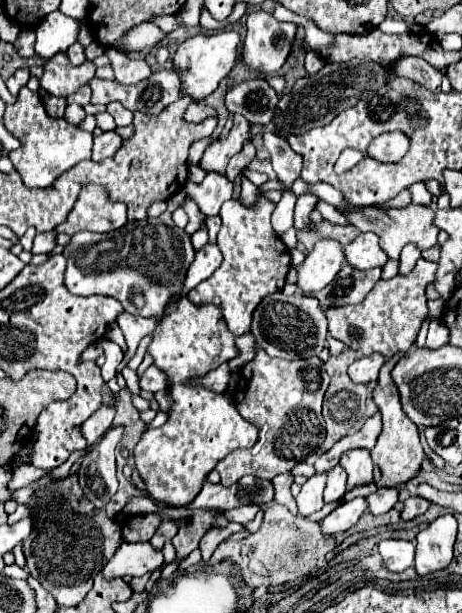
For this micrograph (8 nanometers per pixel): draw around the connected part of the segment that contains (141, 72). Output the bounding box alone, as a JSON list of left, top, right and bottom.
[105,50,151,84]

